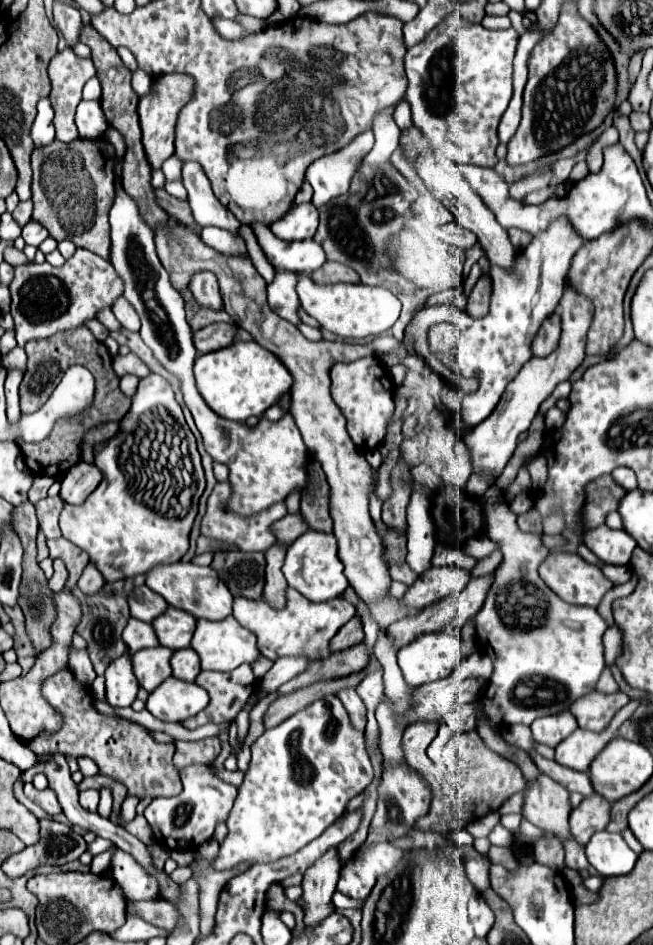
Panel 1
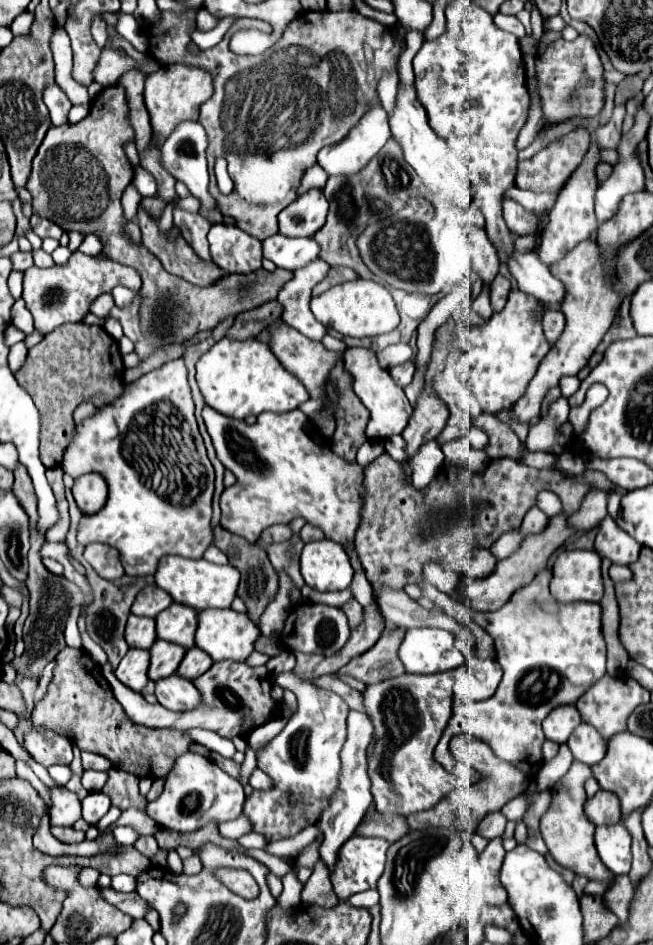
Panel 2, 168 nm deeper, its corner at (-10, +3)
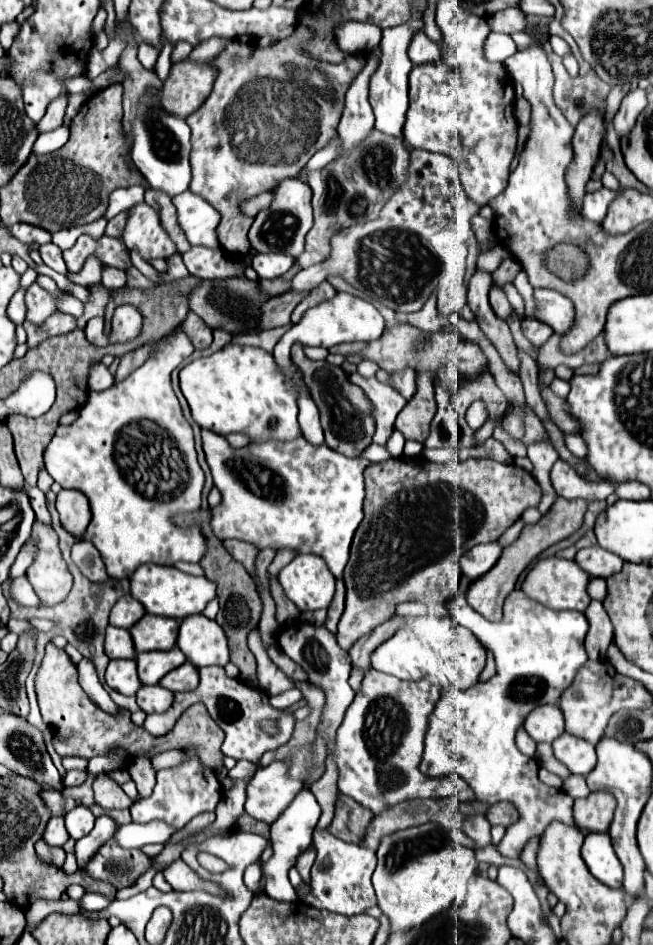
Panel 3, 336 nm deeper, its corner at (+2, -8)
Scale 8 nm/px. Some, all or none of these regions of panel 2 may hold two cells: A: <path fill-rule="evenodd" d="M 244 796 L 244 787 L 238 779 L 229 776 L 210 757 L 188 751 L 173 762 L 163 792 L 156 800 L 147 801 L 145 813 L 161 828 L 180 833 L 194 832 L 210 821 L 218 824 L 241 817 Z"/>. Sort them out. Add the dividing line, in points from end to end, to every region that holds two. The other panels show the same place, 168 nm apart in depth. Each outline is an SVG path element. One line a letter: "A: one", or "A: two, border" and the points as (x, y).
A: one

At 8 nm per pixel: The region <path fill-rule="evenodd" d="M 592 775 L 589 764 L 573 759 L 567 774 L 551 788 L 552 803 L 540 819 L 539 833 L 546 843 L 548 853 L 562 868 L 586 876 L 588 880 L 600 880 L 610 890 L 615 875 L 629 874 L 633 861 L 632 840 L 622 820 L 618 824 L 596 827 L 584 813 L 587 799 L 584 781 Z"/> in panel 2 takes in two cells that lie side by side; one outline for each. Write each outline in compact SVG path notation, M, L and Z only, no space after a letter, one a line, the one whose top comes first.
M573 759L567 774L551 788L552 803L543 818L540 819L539 833L546 843L548 853L562 868L572 870L574 874L586 876L588 880L600 880L608 886L607 890L610 890L615 875L600 861L595 845L596 825L592 824L584 813L584 804L587 799L584 781L592 775L589 764Z
M621 820L618 824L603 825L595 828L595 845L600 861L603 862L605 868L608 868L614 875L629 874L632 867L633 855L631 851L631 834L623 825Z

